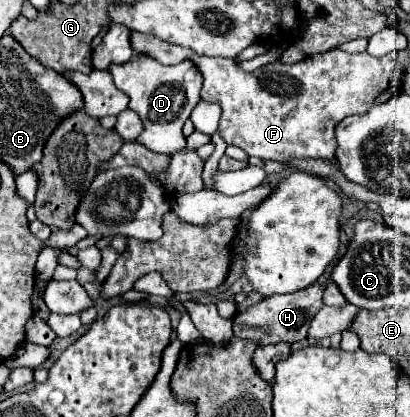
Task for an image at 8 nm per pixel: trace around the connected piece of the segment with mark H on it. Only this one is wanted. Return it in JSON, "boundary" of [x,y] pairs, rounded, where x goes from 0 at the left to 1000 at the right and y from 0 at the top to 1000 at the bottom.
{"boundary":[[[763,683],[763,688],[705,703],[705,707],[646,712],[641,722],[622,727],[602,746],[568,760],[568,803],[602,813],[602,818],[622,818],[632,832],[680,823],[680,818],[690,823],[734,818],[749,803],[763,755],[788,731],[788,693],[793,683]]]}

